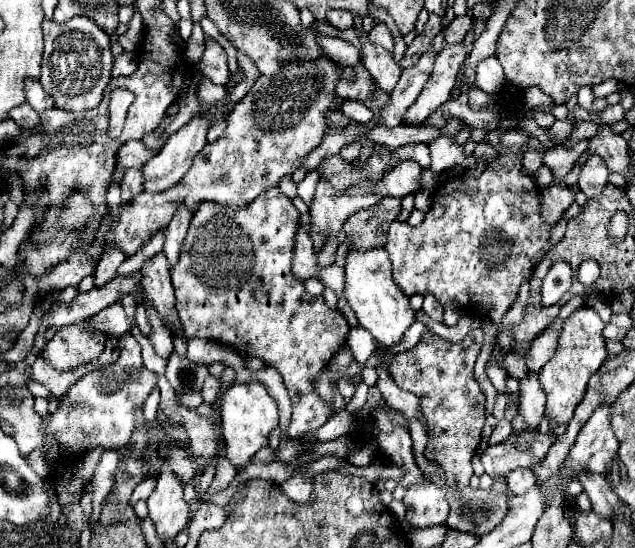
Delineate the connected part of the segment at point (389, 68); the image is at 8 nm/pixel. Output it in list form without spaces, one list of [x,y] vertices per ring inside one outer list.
[[[359,30],[359,40],[363,42],[363,46],[361,46],[363,66],[369,70],[373,80],[377,80],[377,86],[383,92],[387,92],[387,94],[393,92],[393,88],[401,76],[401,68],[395,64],[393,56],[389,52],[385,52],[385,48],[373,46],[363,30]]]

